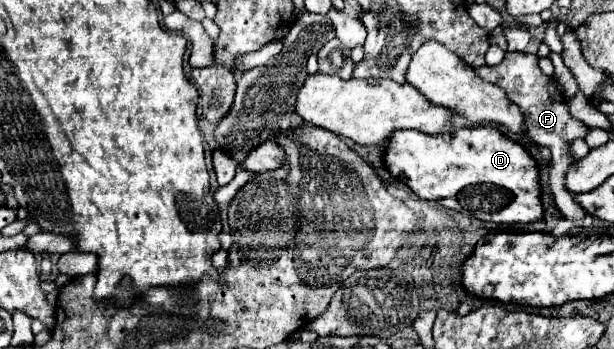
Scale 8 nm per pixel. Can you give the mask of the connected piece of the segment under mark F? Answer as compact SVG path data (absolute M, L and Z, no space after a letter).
M506 52L506 58L498 66L482 66L480 70L476 70L476 74L480 74L480 78L500 86L506 92L506 96L522 108L524 118L526 118L528 136L536 144L546 146L552 152L552 162L554 164L550 166L550 174L554 174L554 172L566 174L566 170L570 166L570 160L572 160L572 154L570 154L572 142L576 138L584 138L590 128L586 124L582 124L580 120L570 116L566 98L558 90L556 82L550 76L544 76L542 70L538 68L538 56Z

